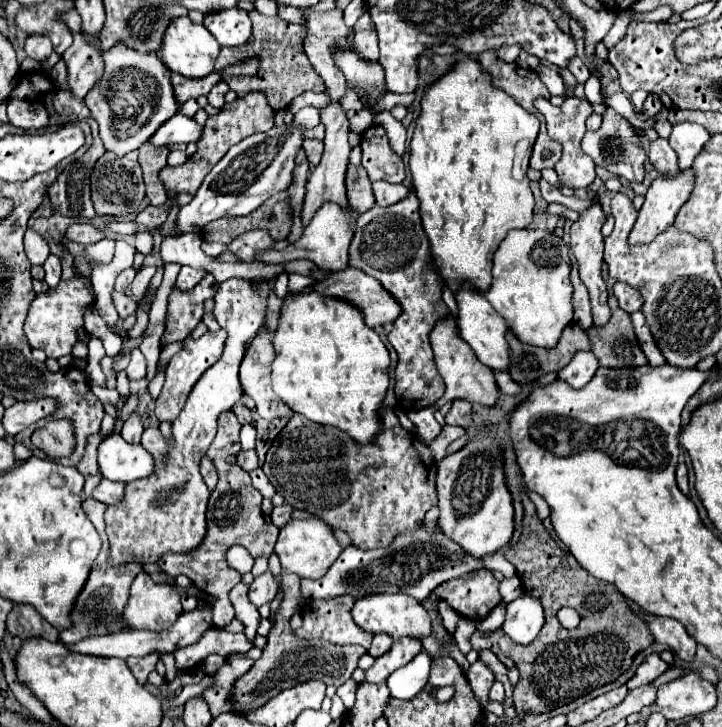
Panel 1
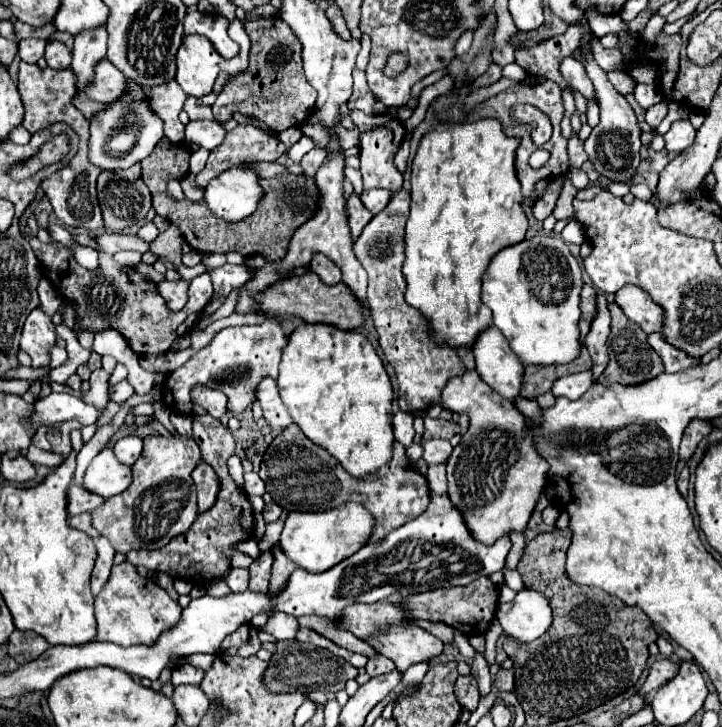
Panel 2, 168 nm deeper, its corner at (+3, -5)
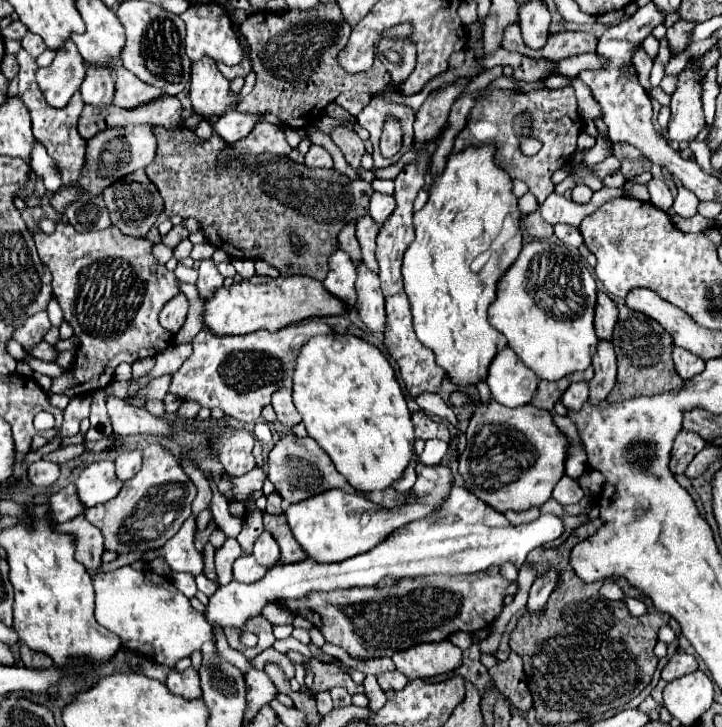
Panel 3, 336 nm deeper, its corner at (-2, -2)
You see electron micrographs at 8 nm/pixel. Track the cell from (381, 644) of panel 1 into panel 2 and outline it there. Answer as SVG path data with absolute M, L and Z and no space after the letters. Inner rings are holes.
M381 654L369 658L369 662L367 662L367 674L369 674L369 676L385 674L385 672L391 672L393 668L395 668L395 664L393 664L389 658L381 656Z

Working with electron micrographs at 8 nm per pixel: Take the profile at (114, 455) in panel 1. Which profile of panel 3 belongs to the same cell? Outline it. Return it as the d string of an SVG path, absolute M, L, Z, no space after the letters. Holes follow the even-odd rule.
M112 461L88 465L76 479L76 493L86 509L110 501L122 489L122 481L114 473Z

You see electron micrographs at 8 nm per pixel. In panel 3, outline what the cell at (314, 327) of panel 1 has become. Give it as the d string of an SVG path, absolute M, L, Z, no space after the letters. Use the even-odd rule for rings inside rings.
M330 335L312 337L298 355L294 371L294 405L302 415L302 423L312 439L330 455L338 473L342 473L348 483L362 493L372 493L376 489L386 489L394 481L402 479L406 467L414 455L414 425L408 411L404 393L394 377L394 369L386 357L370 343L354 335Z

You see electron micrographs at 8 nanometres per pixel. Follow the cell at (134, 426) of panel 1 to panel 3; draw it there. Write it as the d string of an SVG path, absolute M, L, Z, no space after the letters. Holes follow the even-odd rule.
M138 449L120 451L120 455L116 457L114 463L116 463L116 475L118 475L118 479L120 481L128 481L142 467L142 451L138 451Z

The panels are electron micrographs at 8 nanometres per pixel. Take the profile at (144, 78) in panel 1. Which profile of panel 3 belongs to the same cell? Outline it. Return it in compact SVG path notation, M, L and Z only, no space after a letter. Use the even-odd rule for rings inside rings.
M130 125L122 129L106 129L104 133L98 133L94 139L88 141L88 153L82 177L74 185L62 185L50 199L50 205L58 215L64 215L66 205L74 203L80 193L100 195L108 185L122 179L128 173L134 173L136 169L146 169L146 165L152 163L156 153L156 137L152 133L150 125Z

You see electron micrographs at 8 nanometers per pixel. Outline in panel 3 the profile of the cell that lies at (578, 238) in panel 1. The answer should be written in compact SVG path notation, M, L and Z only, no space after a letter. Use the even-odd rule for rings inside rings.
M600 341L598 353L592 359L592 367L594 367L594 379L588 383L590 387L588 403L598 405L608 397L608 393L616 383L616 355L612 343Z

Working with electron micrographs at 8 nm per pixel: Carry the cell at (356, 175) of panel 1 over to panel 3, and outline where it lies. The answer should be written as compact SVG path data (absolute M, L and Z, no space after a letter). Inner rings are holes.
M362 217L356 225L356 239L362 247L362 257L364 257L364 265L378 273L378 261L376 261L376 237L378 237L378 229L380 225L370 217Z

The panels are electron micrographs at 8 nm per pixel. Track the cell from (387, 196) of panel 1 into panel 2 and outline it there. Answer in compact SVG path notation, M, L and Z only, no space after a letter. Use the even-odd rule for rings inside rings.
M367 190L361 194L361 200L365 204L365 208L373 214L379 214L391 200L391 192L385 190Z

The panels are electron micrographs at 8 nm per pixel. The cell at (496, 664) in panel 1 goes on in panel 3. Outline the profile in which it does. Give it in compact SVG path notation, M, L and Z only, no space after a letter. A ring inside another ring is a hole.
M510 653L510 657L504 663L494 665L488 673L490 673L494 687L510 701L512 707L516 707L520 711L532 709L532 697L530 697L530 689L526 685L522 659L516 653Z

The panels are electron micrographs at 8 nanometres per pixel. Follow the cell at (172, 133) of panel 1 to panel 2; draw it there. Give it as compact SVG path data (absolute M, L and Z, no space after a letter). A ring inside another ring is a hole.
M191 120L185 126L185 140L207 150L213 150L217 144L221 144L223 136L225 130L215 120Z

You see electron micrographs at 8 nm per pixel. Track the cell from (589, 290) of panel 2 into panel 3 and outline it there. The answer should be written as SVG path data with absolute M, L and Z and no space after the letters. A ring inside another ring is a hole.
M598 293L598 303L596 303L596 317L594 317L594 327L596 335L600 341L610 341L612 339L612 329L618 319L618 307L616 303L606 295Z

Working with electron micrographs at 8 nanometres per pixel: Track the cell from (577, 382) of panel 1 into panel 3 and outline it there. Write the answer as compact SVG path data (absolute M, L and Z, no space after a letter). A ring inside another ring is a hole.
M584 381L570 385L562 395L562 405L568 411L578 411L586 401L588 401L588 385Z

